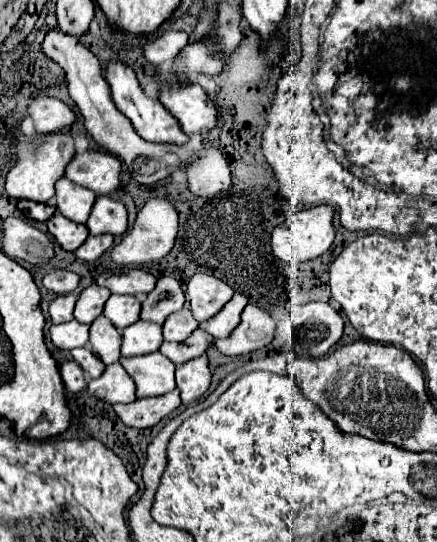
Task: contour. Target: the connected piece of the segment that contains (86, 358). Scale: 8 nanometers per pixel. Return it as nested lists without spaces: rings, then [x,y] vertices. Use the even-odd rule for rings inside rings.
[[[81,347],[81,349],[73,349],[71,351],[73,355],[73,361],[77,361],[77,365],[89,375],[89,377],[99,377],[105,369],[105,365],[87,349],[87,347]]]

